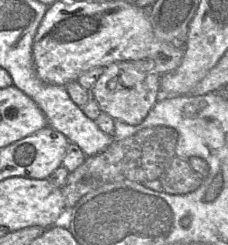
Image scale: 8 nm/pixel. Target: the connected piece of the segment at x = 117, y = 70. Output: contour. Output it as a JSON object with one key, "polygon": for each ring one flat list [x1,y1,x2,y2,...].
{"polygon":[[152,60,120,61,107,65,90,90,102,112,129,125,140,124,160,98,161,75,151,72]]}

